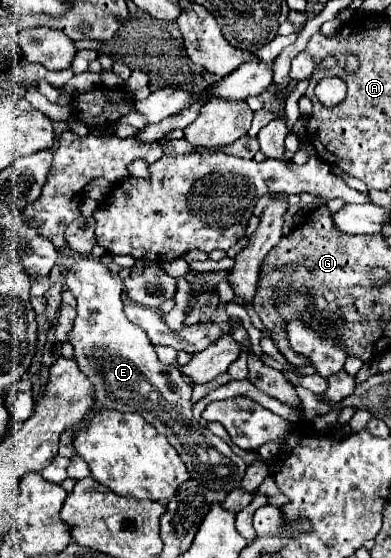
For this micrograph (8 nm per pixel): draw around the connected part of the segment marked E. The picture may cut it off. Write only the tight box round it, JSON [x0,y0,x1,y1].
[64,258,248,492]

